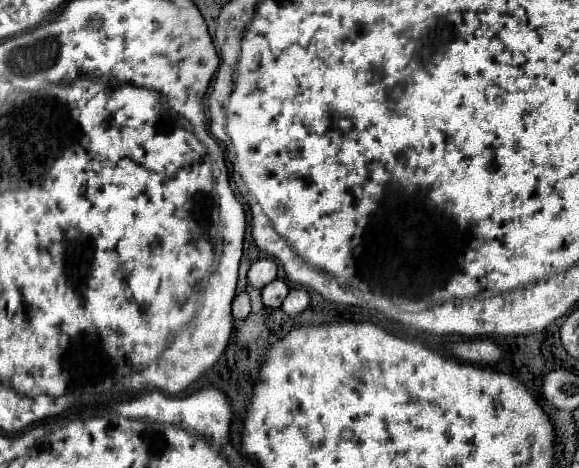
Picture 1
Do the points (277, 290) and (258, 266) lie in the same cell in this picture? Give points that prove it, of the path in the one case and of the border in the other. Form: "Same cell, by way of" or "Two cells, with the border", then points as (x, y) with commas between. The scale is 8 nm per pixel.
Two cells, with the border (261, 290), (264, 289), (264, 287), (266, 287), (268, 283), (275, 281), (277, 278)

